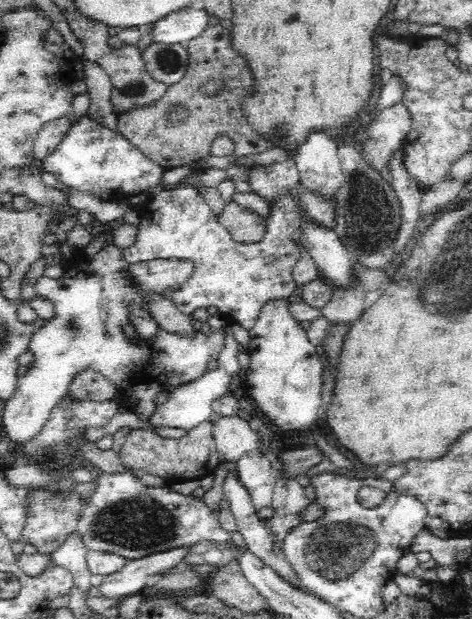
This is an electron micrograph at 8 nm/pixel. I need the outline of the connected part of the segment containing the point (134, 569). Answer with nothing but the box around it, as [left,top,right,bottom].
[98,545,191,599]

